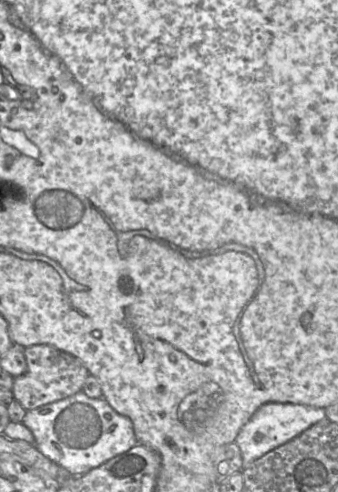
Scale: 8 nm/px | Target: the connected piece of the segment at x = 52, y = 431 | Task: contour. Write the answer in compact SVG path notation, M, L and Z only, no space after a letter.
M83 391L27 410L22 424L32 432L37 449L73 476L87 473L138 443L127 416L115 411L104 398L90 398Z

